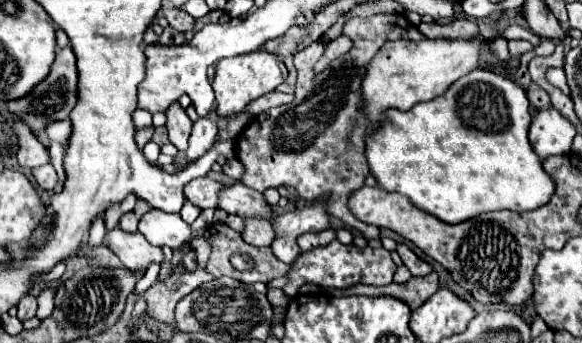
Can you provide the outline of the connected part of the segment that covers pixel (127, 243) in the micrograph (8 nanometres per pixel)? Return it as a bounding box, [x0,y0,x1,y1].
[106,227,164,271]

